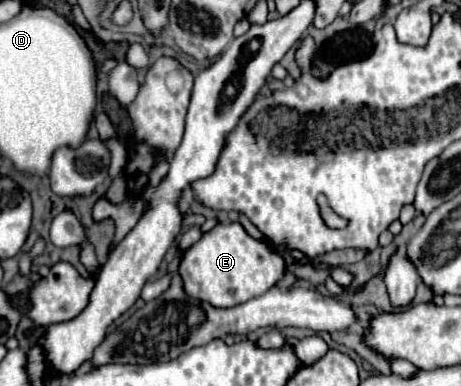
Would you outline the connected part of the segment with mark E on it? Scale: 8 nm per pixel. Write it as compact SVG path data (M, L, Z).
M219 223L209 233L203 233L203 237L193 247L187 249L185 257L179 263L177 273L183 281L183 289L185 289L185 293L189 293L189 297L209 301L213 307L233 307L233 305L245 303L245 301L269 291L283 277L285 261L283 261L281 253L277 253L275 249L269 247L269 243L249 237L245 233L245 229L241 227L241 223Z

